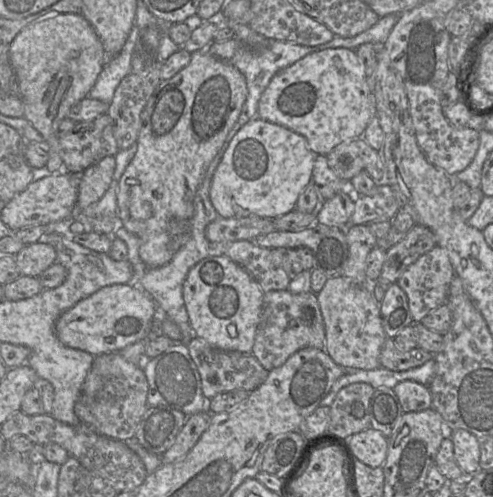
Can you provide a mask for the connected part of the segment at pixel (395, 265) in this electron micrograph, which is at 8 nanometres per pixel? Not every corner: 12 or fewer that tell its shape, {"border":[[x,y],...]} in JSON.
{"border":[[416,224],[386,251],[377,282],[397,283],[411,264],[436,245]]}

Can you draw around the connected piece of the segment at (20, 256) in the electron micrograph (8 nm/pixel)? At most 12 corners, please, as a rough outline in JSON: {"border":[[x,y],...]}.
{"border":[[46,242],[25,245],[15,260],[21,276],[39,277],[56,262]]}

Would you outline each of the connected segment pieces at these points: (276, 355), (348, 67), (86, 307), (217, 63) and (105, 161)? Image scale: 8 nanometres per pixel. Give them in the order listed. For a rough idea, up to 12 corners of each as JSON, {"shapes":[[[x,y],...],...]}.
{"shapes":[[[264,293],[252,348],[264,369],[325,350],[315,293]],[[356,51],[274,75],[258,117],[315,155],[363,138],[376,100]],[[99,289],[61,314],[63,345],[93,356],[151,339],[156,302]],[[207,51],[160,82],[117,186],[148,268],[194,198],[247,99]],[[114,156],[78,177],[76,212],[101,199],[112,182]]]}

